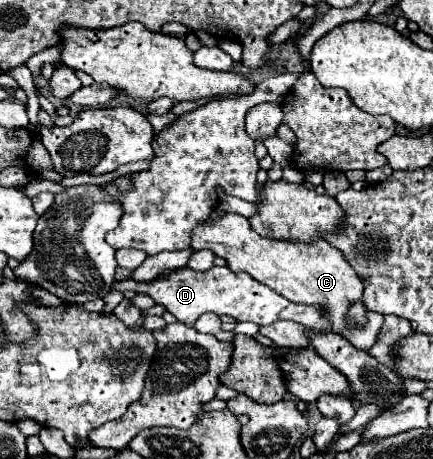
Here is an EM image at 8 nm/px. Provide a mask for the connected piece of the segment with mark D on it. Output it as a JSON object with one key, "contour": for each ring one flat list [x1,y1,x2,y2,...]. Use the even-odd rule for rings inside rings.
{"contour":[[213,266,207,272,195,272,191,268,179,268,179,272,169,274,167,278,157,278,151,284,143,284,143,282,135,282,135,280,123,280,123,282,115,282,111,290,135,290,135,292,145,292,149,294,157,304,165,306,165,310,169,310,179,322,193,326,197,322,197,318,205,312,215,312,215,314,229,315,237,322,255,322,259,326,269,326,275,324,279,320,293,320,299,322,315,332,329,332,331,326,327,322,327,318,323,316,323,312,319,310,319,306,307,306,307,304,297,304,291,302,287,298,283,298,281,294,273,292,271,288,267,288,265,284,253,280,251,276,243,274,243,272,233,272,231,268,223,266]]}

